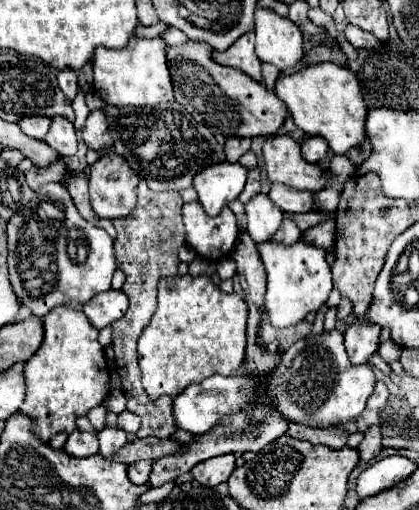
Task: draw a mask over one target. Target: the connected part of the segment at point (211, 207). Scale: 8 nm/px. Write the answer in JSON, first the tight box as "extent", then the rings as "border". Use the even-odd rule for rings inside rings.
{"extent":[194,163,246,217],"border":[[[218,163],[202,169],[194,177],[194,189],[198,191],[198,201],[210,217],[216,217],[222,207],[234,201],[246,183],[246,169],[240,163]]]}

